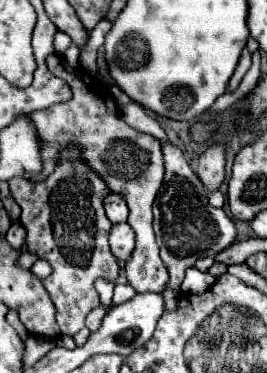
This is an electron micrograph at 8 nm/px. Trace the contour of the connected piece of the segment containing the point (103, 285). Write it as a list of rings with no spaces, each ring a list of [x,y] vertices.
[[[97,279],[97,281],[95,281],[95,289],[97,289],[103,305],[109,305],[109,303],[111,303],[113,287],[115,287],[115,285],[113,285],[111,281],[107,281],[107,279]]]

